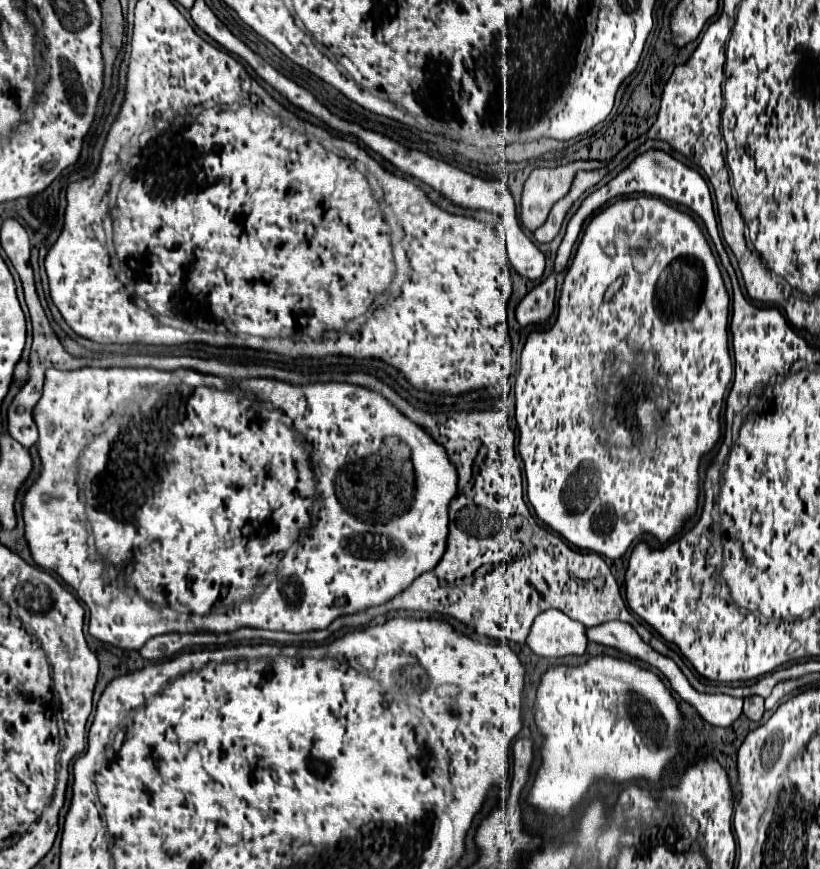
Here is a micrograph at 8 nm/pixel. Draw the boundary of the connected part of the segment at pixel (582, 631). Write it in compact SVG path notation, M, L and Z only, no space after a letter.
M546 610L534 620L526 644L534 654L546 658L582 656L588 646L586 626L564 612Z

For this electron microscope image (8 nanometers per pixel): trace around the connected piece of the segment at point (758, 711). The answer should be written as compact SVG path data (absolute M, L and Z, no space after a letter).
M752 696L752 698L746 698L744 700L744 714L754 720L754 722L760 722L762 714L764 714L764 698L760 696Z

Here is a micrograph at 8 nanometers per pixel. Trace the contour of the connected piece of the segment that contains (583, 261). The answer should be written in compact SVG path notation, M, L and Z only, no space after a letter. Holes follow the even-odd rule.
M639 195L638 198L622 198L592 216L590 224L584 230L576 256L568 268L564 278L560 310L556 324L546 330L530 332L526 346L522 350L522 366L516 374L514 390L516 390L516 420L520 430L518 452L522 456L523 470L526 470L527 498L534 506L538 518L566 538L572 546L580 550L590 550L606 558L620 558L624 552L644 534L654 536L660 542L676 536L684 522L696 512L698 504L698 464L702 454L710 452L716 440L720 438L720 410L724 404L724 396L732 378L732 362L728 354L729 318L731 298L724 288L716 258L700 230L700 226L686 214L676 210L672 205L660 198L650 198ZM620 280L622 286L616 290L612 300L606 300L606 290L612 282ZM660 295L672 296L666 298L666 314L657 310ZM664 376L668 378L668 398L664 398Z

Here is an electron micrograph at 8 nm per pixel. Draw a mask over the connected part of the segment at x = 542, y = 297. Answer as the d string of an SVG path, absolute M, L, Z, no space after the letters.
M550 276L542 284L538 284L532 292L524 296L524 300L516 308L516 320L520 326L530 324L546 324L554 312L556 298L556 278Z

